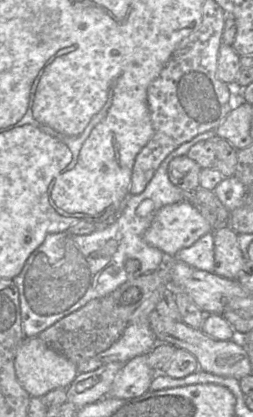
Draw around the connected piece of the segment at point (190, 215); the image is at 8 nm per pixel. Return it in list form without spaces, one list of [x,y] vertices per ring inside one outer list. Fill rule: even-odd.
[[[179,202],[159,209],[143,238],[148,245],[161,250],[166,257],[174,257],[179,250],[190,247],[203,235],[211,231],[211,225],[195,207]]]

